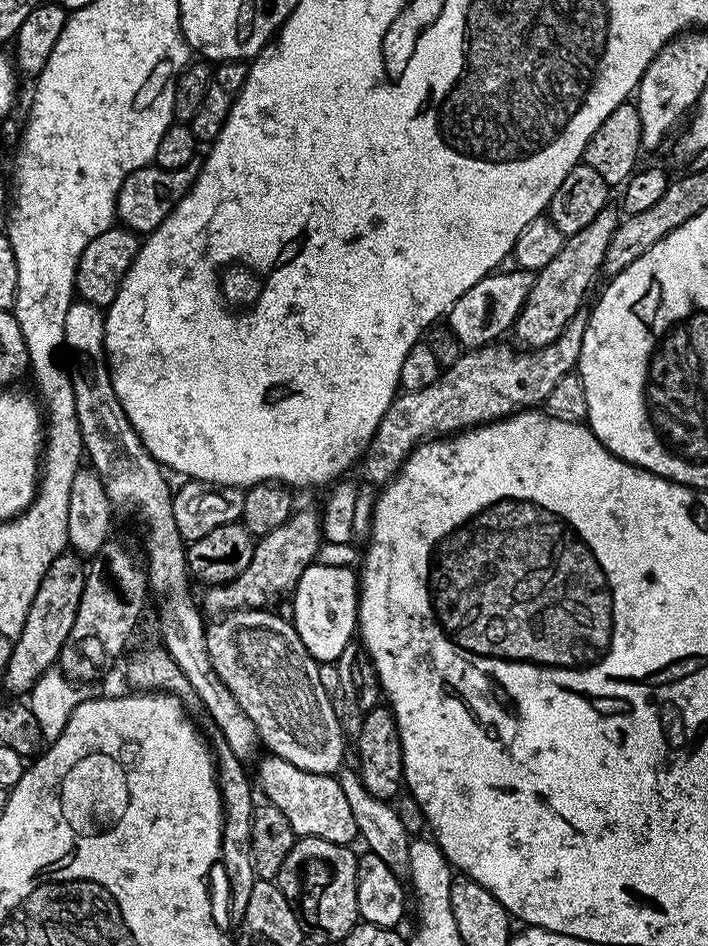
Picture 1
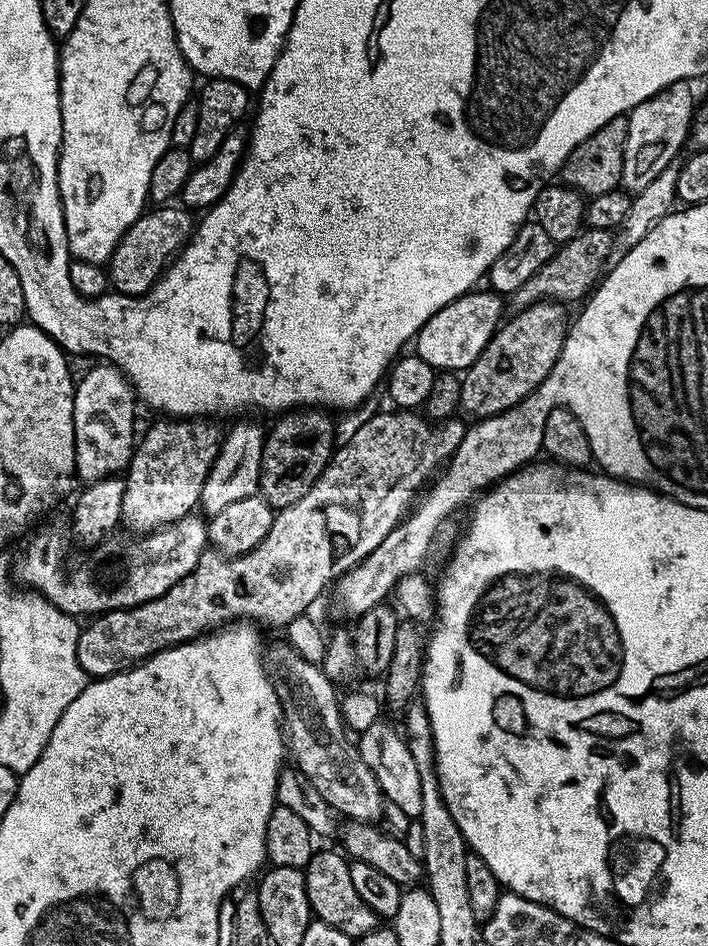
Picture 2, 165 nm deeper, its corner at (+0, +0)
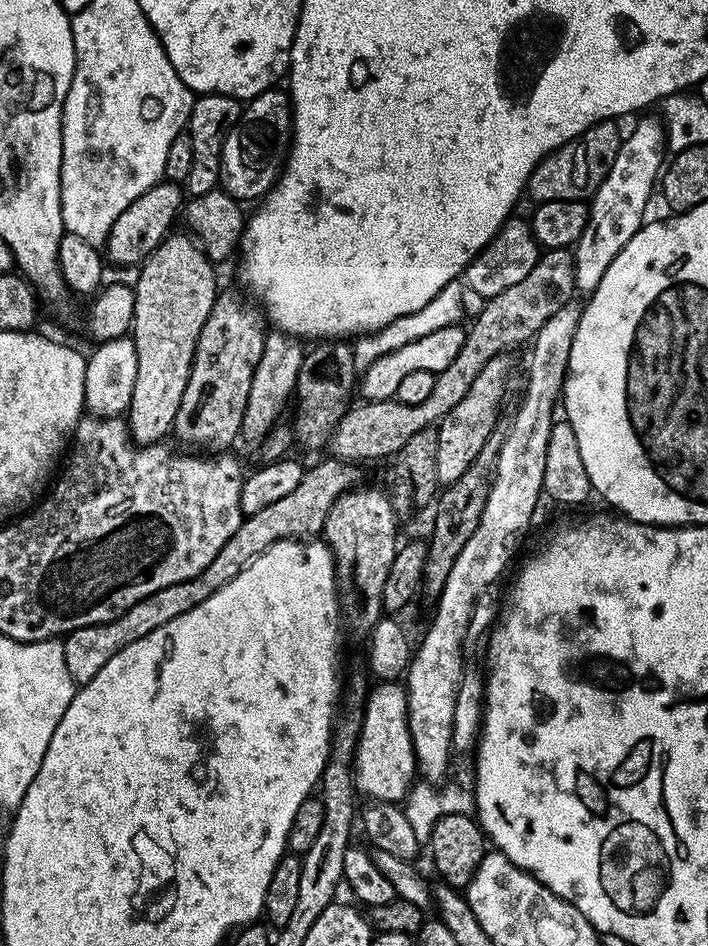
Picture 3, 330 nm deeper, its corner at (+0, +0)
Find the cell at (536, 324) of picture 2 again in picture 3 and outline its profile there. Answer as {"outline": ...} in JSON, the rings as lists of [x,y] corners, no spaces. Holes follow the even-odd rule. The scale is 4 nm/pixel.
{"outline":[[[505,354],[490,358],[486,366],[474,378],[470,391],[466,398],[450,410],[436,428],[438,434],[438,481],[441,485],[447,486],[454,483],[462,474],[466,474],[468,467],[478,458],[478,450],[486,446],[486,438],[497,431],[500,420],[500,407],[504,404],[504,395],[508,392],[508,379],[512,376],[511,355]]]}

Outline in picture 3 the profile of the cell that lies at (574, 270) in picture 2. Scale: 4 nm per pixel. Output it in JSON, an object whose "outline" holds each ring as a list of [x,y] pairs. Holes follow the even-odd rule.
{"outline":[[[549,248],[541,255],[539,262],[522,278],[522,282],[502,290],[502,294],[494,294],[483,301],[480,313],[472,325],[467,325],[466,342],[462,350],[458,350],[458,358],[450,362],[446,370],[435,373],[430,394],[417,404],[404,404],[401,400],[369,400],[360,405],[349,407],[348,413],[338,422],[332,439],[326,448],[331,459],[345,462],[361,462],[360,460],[380,460],[395,456],[402,445],[410,439],[410,434],[418,434],[418,430],[439,425],[466,393],[474,378],[490,362],[490,358],[511,353],[511,348],[519,344],[527,345],[537,330],[560,309],[563,304],[573,299],[576,289],[574,278],[574,262],[572,252],[567,248]]]}

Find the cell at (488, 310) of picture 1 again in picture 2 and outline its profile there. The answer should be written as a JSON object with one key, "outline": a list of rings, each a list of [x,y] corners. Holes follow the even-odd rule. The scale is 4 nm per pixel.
{"outline":[[[491,290],[480,291],[470,291],[454,302],[442,306],[438,314],[434,314],[420,327],[414,337],[414,345],[416,344],[414,352],[422,358],[422,362],[426,362],[440,372],[460,374],[480,357],[482,350],[488,345],[496,329],[500,327],[506,312],[505,301],[503,304],[500,301],[503,299],[497,293]]]}

